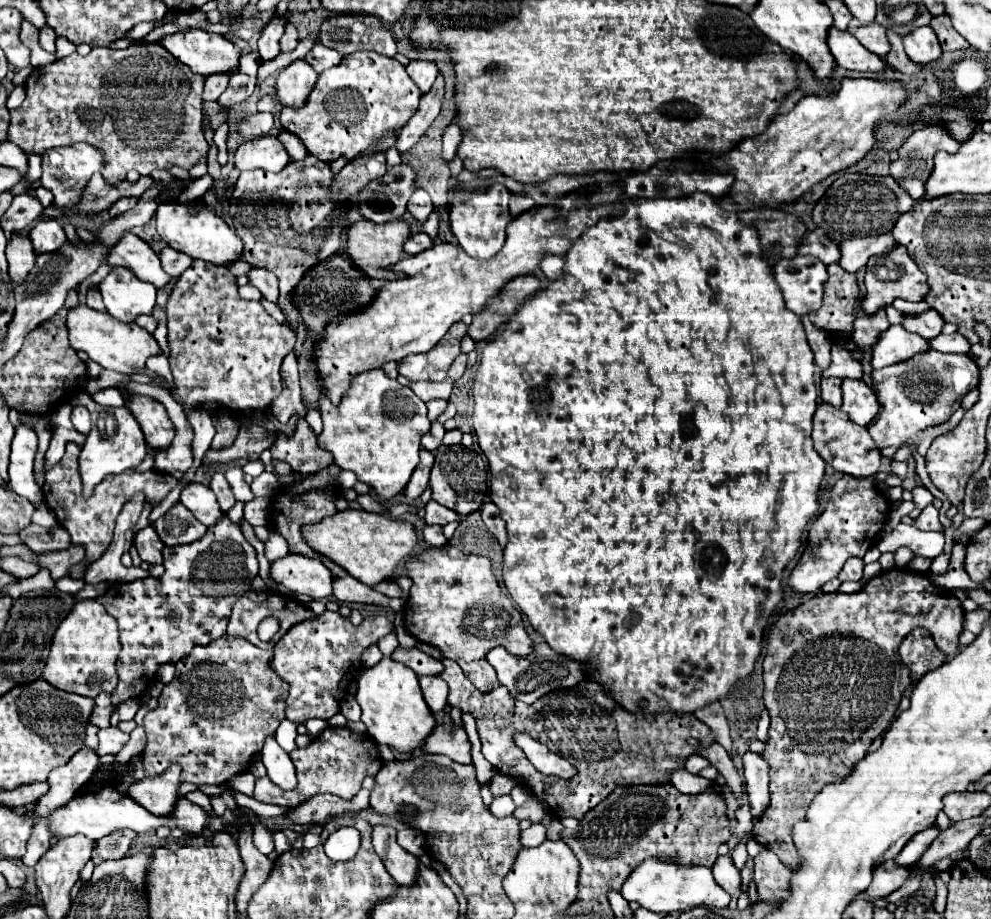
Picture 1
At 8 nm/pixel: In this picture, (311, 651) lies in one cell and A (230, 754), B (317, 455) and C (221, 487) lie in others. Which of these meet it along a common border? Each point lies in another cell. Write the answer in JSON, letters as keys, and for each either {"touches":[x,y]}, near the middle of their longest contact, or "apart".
{"A":{"touches":[283,681]},"B":"apart","C":"apart"}

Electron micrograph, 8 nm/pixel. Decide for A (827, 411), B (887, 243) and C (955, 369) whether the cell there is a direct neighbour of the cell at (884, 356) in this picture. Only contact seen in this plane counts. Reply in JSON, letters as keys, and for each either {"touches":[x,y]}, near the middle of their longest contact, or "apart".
{"A":"apart","B":"apart","C":{"touches":[902,359]}}

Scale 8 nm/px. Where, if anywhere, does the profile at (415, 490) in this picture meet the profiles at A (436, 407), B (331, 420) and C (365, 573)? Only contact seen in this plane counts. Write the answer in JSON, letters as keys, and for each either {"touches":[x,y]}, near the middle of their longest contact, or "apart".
{"A":"apart","B":{"touches":[413,470]},"C":"apart"}

